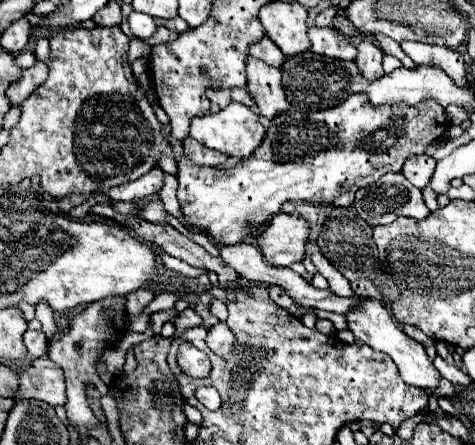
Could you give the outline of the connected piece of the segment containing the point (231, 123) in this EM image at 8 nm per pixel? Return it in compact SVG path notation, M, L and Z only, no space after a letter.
M228 104L226 108L222 108L216 114L206 114L206 116L192 118L190 136L194 140L198 140L200 144L204 144L206 148L228 154L234 160L242 160L242 158L248 158L260 146L260 142L264 140L264 126L260 124L258 114L252 112L250 108L246 108L242 104Z

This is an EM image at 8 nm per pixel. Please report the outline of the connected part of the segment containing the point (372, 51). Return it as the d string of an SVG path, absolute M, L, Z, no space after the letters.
M362 40L362 42L358 44L358 58L356 58L356 64L358 64L360 72L364 74L364 78L376 80L376 78L382 78L382 76L384 76L384 70L382 70L382 56L384 56L384 52L382 52L380 48L376 48L372 42Z

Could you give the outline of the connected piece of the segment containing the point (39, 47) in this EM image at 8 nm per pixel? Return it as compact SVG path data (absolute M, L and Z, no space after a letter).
M40 36L38 42L36 42L36 50L34 50L34 54L36 54L40 60L44 60L44 64L48 64L48 62L50 62L48 52L50 52L50 48L48 48L48 36Z

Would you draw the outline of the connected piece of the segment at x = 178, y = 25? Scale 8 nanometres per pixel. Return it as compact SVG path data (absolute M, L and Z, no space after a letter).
M180 16L174 18L174 20L160 20L160 18L158 18L156 24L158 24L158 26L166 26L168 30L174 30L174 32L178 32L178 34L182 34L182 32L186 32L186 30L190 28Z

